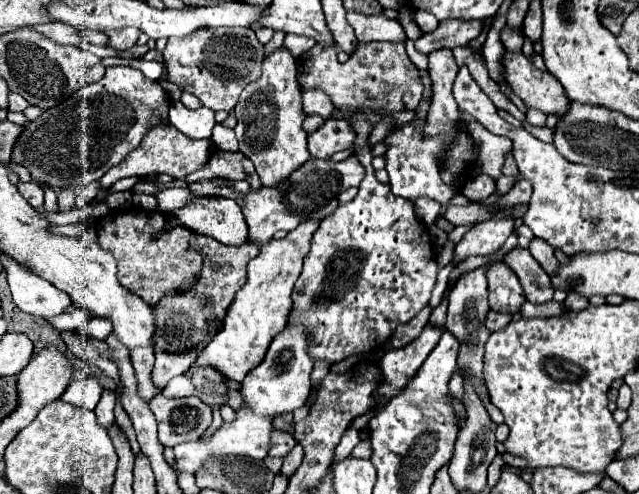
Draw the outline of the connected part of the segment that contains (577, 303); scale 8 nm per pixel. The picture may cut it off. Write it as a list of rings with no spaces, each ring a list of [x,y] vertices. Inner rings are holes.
[[[569,293],[567,299],[565,299],[565,307],[571,309],[571,311],[581,311],[589,305],[589,299],[583,297],[583,295],[575,295],[575,293]]]

